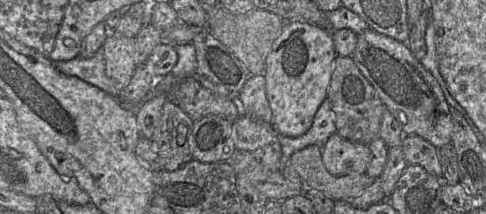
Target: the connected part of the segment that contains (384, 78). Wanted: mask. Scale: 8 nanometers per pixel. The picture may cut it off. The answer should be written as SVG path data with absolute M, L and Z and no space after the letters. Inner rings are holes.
M369 28L358 35L351 58L374 87L386 109L400 123L404 135L418 135L436 148L451 142L451 108L437 80L413 56L406 43Z

